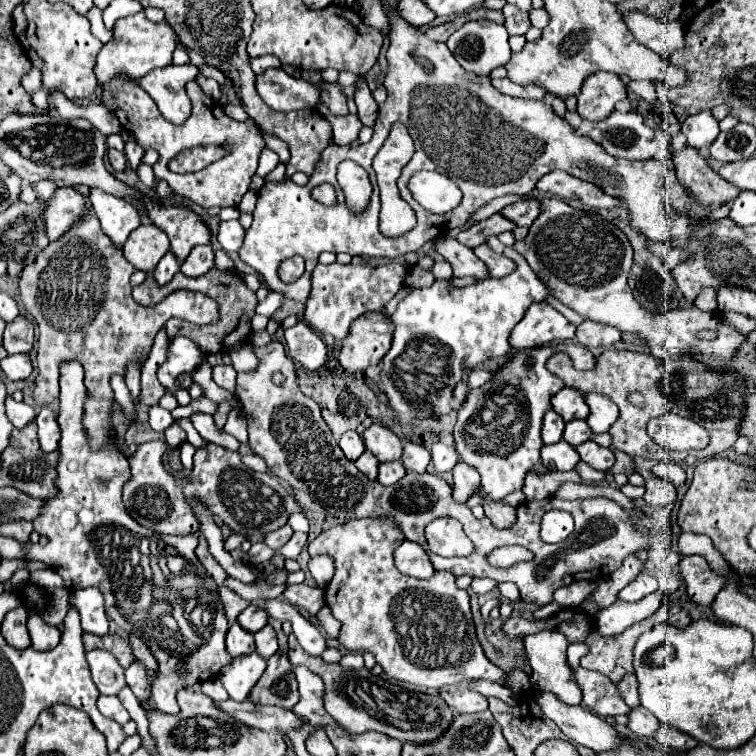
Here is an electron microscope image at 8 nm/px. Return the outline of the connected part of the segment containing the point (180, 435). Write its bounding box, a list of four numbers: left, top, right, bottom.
[165,422,186,447]

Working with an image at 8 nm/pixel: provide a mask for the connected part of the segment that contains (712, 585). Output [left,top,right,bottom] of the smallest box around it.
[678,556,740,606]

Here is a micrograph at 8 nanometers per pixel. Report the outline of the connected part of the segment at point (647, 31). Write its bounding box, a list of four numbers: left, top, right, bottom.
[624,10,684,56]

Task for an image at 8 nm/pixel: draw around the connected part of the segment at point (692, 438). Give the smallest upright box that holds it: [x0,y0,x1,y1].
[648,412,708,450]

